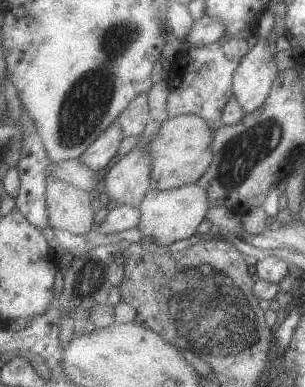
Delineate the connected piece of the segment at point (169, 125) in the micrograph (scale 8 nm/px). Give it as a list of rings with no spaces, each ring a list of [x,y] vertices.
[[[171,116],[164,123],[162,132],[150,144],[150,152],[154,154],[153,188],[167,191],[198,183],[214,164],[217,151],[213,146],[216,137],[217,130],[202,116]]]

